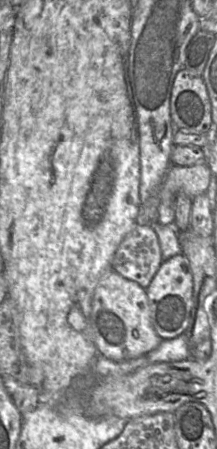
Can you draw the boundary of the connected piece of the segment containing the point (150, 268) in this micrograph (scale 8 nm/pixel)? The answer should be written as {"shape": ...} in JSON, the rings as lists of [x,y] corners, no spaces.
{"shape":[[[136,224],[118,246],[113,269],[146,289],[162,262],[158,237],[152,226]]]}

